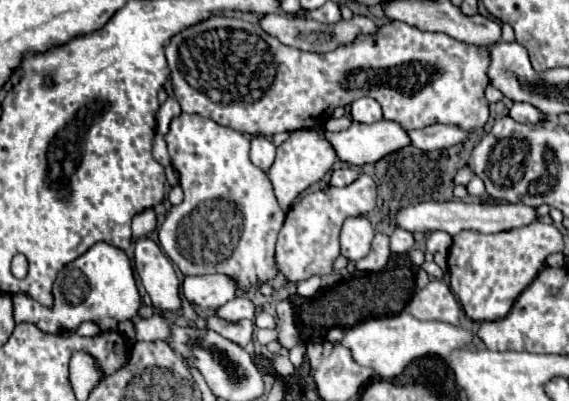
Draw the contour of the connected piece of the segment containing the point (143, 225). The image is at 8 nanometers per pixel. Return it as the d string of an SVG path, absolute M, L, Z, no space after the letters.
M154 210L140 212L132 220L132 242L136 242L142 236L148 236L154 228L156 228L156 214L154 214Z

